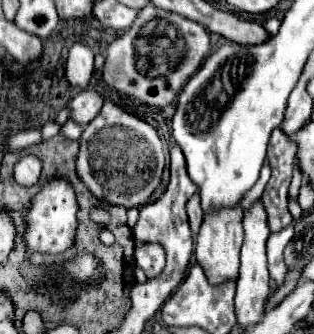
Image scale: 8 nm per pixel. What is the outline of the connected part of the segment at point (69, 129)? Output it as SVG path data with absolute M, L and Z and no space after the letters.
M67 121L67 123L61 127L61 133L63 133L67 139L81 139L83 127L77 125L75 121Z

